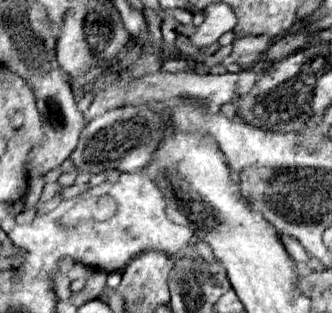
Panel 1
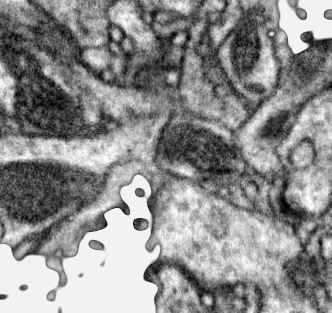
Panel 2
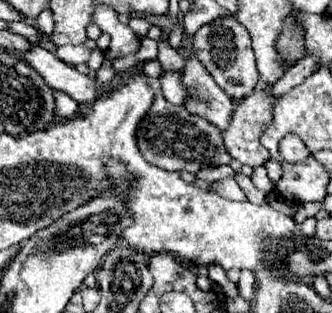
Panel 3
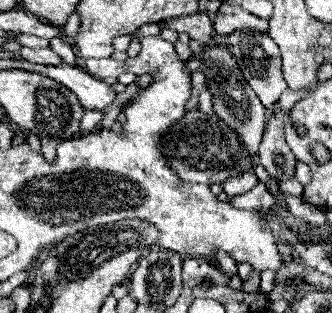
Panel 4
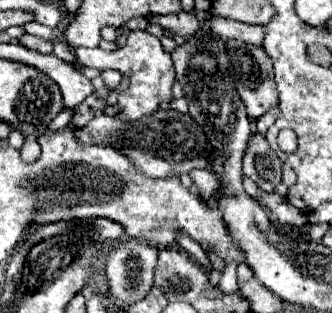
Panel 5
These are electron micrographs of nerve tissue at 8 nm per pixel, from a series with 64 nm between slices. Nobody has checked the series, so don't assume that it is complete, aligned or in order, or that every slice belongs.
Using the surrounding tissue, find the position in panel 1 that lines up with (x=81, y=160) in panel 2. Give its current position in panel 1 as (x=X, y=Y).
(x=253, y=153)

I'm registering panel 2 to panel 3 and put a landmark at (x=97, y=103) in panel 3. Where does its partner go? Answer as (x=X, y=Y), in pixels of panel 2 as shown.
(x=122, y=118)

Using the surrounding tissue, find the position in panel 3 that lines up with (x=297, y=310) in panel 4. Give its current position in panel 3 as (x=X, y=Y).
(x=264, y=308)

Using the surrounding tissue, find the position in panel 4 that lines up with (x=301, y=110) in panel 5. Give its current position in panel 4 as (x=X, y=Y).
(x=311, y=100)

